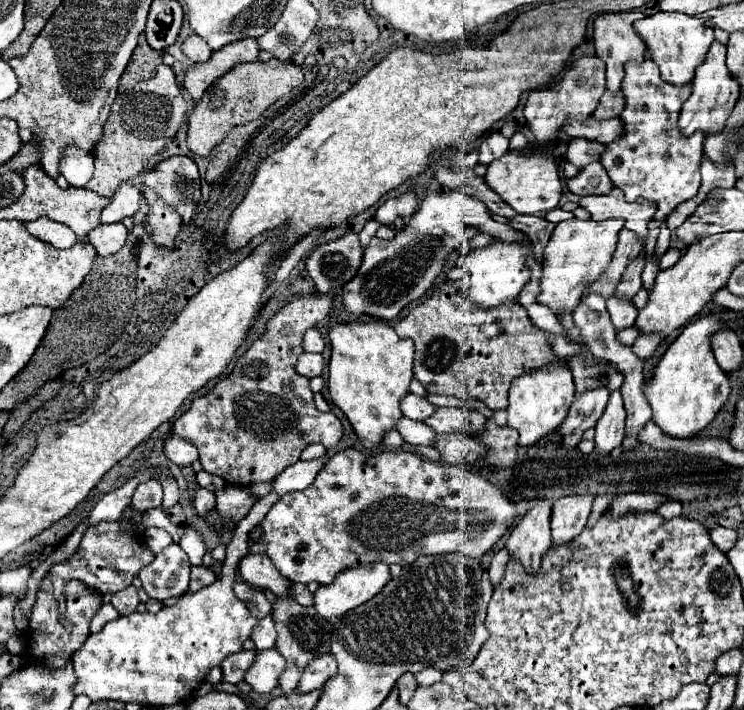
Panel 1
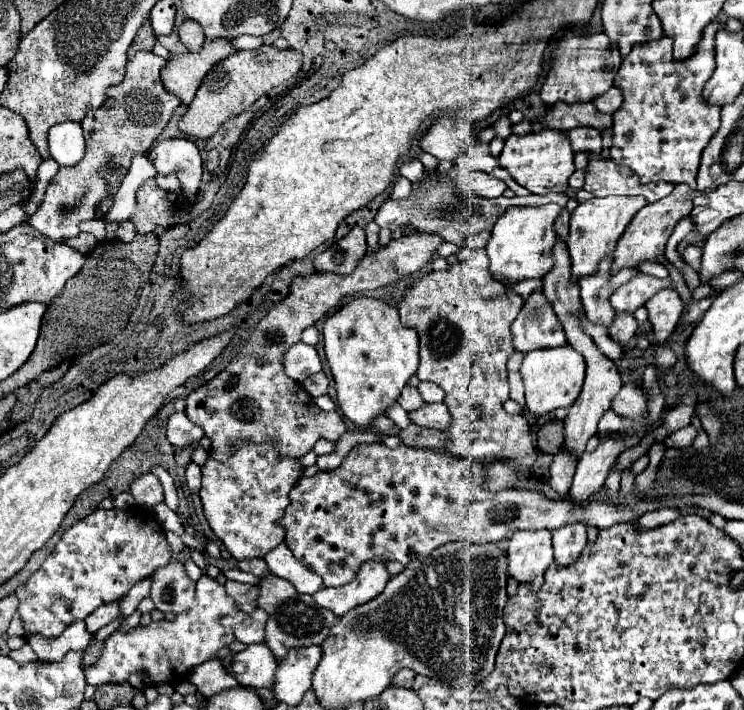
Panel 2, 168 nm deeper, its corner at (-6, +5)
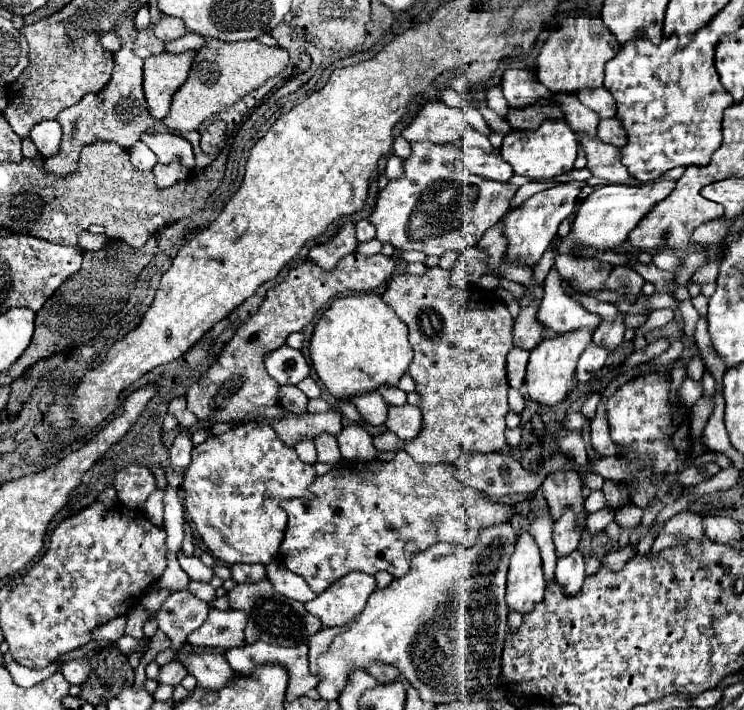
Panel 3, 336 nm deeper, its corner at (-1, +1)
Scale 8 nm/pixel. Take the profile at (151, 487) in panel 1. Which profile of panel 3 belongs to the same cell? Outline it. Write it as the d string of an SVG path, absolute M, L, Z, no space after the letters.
M129 464L121 468L113 478L113 486L117 490L119 502L133 510L143 508L147 496L157 488L151 470L139 464Z

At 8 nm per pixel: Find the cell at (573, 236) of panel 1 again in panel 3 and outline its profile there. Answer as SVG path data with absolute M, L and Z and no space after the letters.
M655 180L653 184L639 184L639 186L625 186L625 184L605 184L595 188L579 206L575 222L571 224L569 236L565 236L559 244L559 252L567 254L573 252L575 244L591 246L601 252L621 248L629 236L629 232L637 226L637 222L663 198L671 194L675 188L675 180Z

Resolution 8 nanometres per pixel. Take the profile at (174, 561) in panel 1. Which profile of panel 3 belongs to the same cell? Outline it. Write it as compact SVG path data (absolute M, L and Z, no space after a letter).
M175 592L163 602L155 620L171 638L171 646L157 655L155 661L160 666L173 660L173 652L181 648L187 636L207 620L209 608L207 602L195 598L191 592Z

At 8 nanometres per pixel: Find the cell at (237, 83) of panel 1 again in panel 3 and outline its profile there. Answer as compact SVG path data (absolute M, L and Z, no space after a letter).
M205 38L205 46L195 50L193 64L189 76L183 86L173 94L171 110L163 118L163 122L173 132L189 132L201 126L201 122L227 106L235 104L239 98L249 94L251 90L259 88L265 80L277 76L289 64L287 50L279 46L265 46L259 40L247 42L223 42L217 38Z

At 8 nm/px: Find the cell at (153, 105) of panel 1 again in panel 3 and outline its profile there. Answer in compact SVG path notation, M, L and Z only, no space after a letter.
M121 48L113 54L115 68L111 80L97 94L87 94L79 104L63 110L57 116L57 122L63 126L61 148L55 156L45 158L45 170L57 176L65 176L75 170L77 158L83 146L99 140L117 142L121 148L131 148L145 130L149 130L155 120L147 114L147 104L143 98L143 60L133 54L129 48Z

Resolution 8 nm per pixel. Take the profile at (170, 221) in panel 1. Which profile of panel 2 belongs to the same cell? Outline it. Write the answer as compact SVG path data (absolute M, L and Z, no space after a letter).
M174 174L172 176L156 176L156 184L170 194L180 194L180 184Z

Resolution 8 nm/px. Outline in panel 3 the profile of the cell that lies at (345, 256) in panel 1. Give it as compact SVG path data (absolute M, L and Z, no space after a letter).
M345 222L331 240L313 246L309 250L309 258L315 264L319 264L323 270L331 270L343 256L355 252L355 248L357 248L355 228L351 222Z

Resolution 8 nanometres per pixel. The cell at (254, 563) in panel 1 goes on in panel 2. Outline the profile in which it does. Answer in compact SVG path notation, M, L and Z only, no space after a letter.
M244 444L242 448L236 450L234 458L228 458L228 462L216 462L208 456L208 462L202 466L202 490L200 490L204 516L214 534L224 542L226 550L236 560L264 558L268 552L266 544L280 544L284 540L284 528L278 526L278 518L282 518L290 502L288 492L298 482L302 470L304 468L298 464L298 460L280 460L272 444Z

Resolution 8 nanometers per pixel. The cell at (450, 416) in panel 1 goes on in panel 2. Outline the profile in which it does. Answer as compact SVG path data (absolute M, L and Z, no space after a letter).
M424 404L420 410L410 412L410 418L418 426L428 426L436 430L448 430L452 424L452 414L448 406L442 404Z

